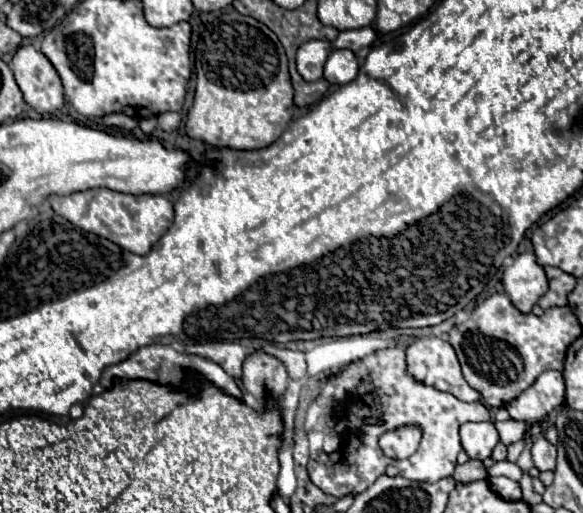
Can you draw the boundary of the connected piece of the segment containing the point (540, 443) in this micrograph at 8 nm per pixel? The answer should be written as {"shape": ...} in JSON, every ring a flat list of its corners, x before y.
{"shape":[[543,436,535,438,531,452,533,452,533,464,537,470,541,470,541,472,555,470,555,456,557,456,555,446,549,444]]}

